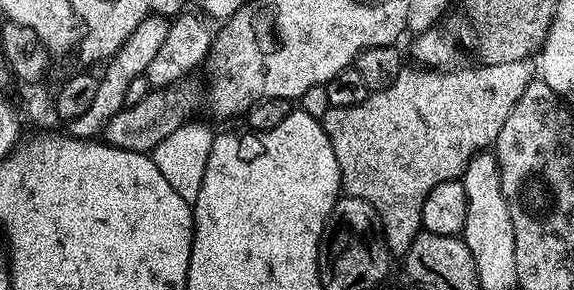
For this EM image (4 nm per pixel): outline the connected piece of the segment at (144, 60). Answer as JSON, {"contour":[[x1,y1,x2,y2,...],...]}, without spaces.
{"contour":[[150,16,142,20,139,28,135,28,135,32,131,32,131,36,127,36,123,48,119,48,119,52,115,52,113,57,104,63,105,71,100,71,99,88,95,95,95,101,91,103,91,108,87,108,87,112,83,112,83,116,79,116,79,120,68,123,67,130,72,137,92,139,104,131,111,116,115,116,115,112,119,112,125,107,127,84,131,84,131,80,144,75,145,69,151,64,151,56,155,56,155,52,159,52,159,44,163,44,168,31,169,22,164,17]]}

